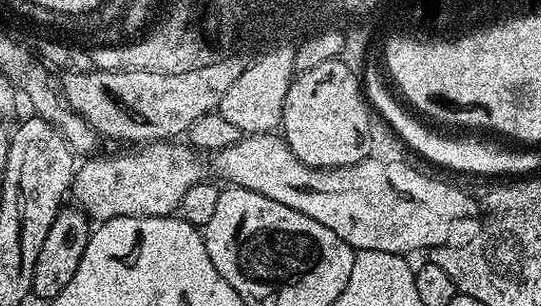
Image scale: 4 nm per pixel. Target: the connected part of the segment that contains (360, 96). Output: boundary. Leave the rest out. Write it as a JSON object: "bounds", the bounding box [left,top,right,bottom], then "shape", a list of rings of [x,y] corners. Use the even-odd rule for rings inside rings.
{"bounds":[280,57,373,167],"shape":[[[341,57],[327,59],[313,69],[302,71],[287,89],[280,124],[283,138],[295,157],[299,157],[299,161],[303,161],[308,167],[346,167],[370,158],[373,123],[369,120],[369,107],[365,104],[365,95],[361,92],[361,83],[357,80],[356,73],[344,61]]]}

